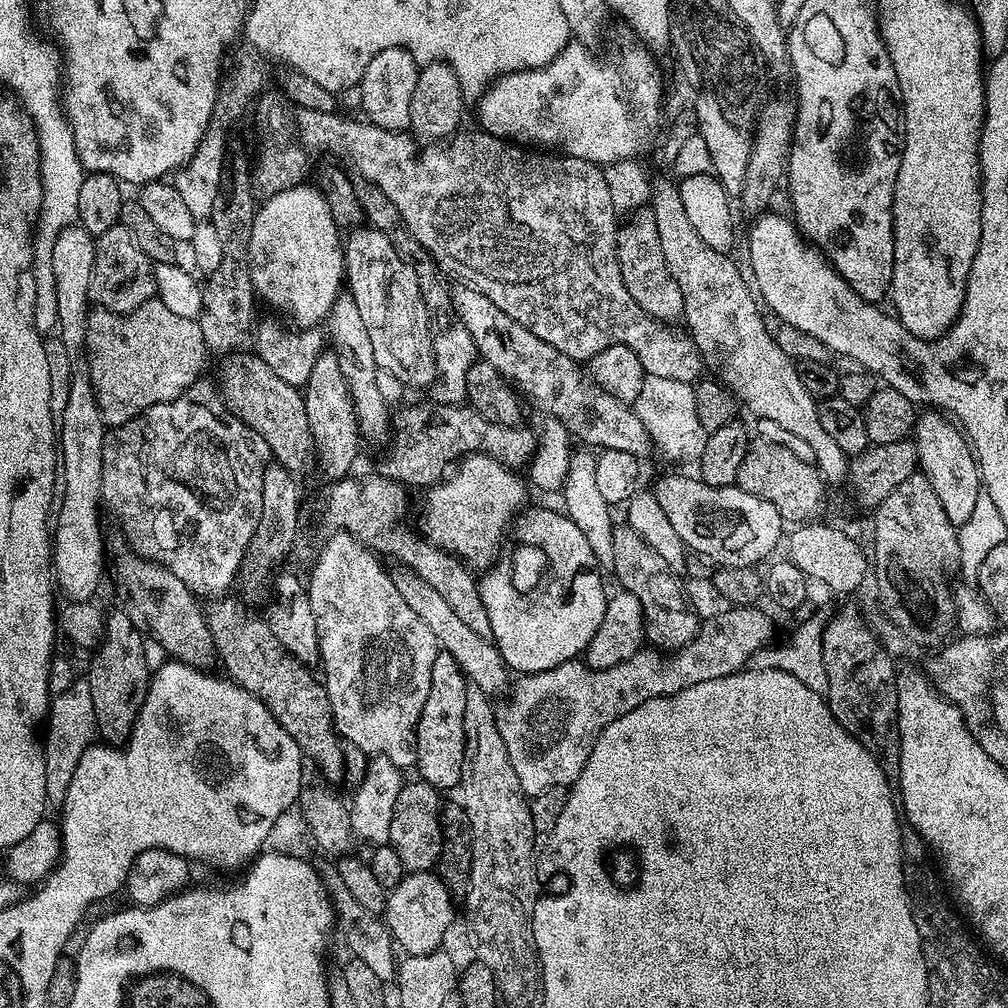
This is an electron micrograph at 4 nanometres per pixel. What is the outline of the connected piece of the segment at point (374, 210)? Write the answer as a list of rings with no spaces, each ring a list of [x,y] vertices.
[[[357,179],[354,183],[354,194],[358,194],[358,202],[362,202],[365,221],[382,234],[386,234],[390,238],[394,250],[398,250],[398,254],[406,263],[415,267],[422,298],[426,302],[429,312],[435,317],[432,357],[436,363],[436,380],[430,385],[431,399],[442,404],[464,404],[466,376],[470,374],[473,364],[477,363],[478,353],[474,346],[474,338],[470,338],[470,330],[466,330],[458,322],[447,320],[447,316],[450,316],[453,293],[448,292],[447,286],[444,285],[445,277],[438,271],[435,261],[429,256],[427,250],[408,235],[408,228],[404,225],[402,214],[398,214],[394,202],[390,202],[390,198],[386,198],[386,194],[382,194],[382,190],[378,190],[378,186],[374,186],[369,180]]]

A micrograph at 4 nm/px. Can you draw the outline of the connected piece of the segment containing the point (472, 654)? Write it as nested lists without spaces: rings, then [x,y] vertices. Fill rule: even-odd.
[[[400,566],[397,569],[397,572],[391,573],[391,578],[394,586],[398,586],[398,594],[402,594],[402,602],[406,602],[406,606],[410,606],[410,610],[414,610],[414,614],[418,614],[418,618],[422,618],[422,622],[426,622],[430,634],[434,634],[437,645],[443,651],[454,654],[464,675],[472,684],[482,689],[489,698],[496,698],[500,691],[503,693],[510,684],[510,679],[508,680],[510,669],[500,657],[500,651],[496,649],[495,643],[491,639],[474,634],[474,630],[470,630],[470,626],[466,626],[466,622],[458,619],[458,614],[454,614],[454,610],[450,610],[446,598],[442,598],[442,594],[438,594],[438,590],[434,590],[429,582],[423,580],[409,568]]]

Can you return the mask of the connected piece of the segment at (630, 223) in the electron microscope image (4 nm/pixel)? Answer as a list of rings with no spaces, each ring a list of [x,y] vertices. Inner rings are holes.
[[[651,207],[635,209],[628,221],[621,223],[616,230],[616,257],[622,274],[622,282],[626,282],[626,290],[630,290],[630,298],[646,310],[655,320],[676,322],[683,317],[684,303],[682,290],[670,274],[670,266],[666,266],[666,257],[662,255],[662,242],[658,239],[658,225],[654,222]]]

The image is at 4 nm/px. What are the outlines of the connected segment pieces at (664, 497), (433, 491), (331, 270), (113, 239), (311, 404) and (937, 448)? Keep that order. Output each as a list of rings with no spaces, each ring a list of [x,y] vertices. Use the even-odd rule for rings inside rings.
[[[664,476],[656,484],[654,503],[662,506],[670,526],[682,538],[685,549],[697,552],[700,556],[709,556],[716,566],[756,566],[759,560],[767,561],[773,555],[780,535],[785,535],[786,522],[780,511],[770,502],[758,499],[754,494],[746,494],[738,487],[715,488],[692,476]]]
[[[485,452],[463,457],[451,474],[445,475],[440,483],[431,485],[423,493],[419,528],[423,539],[436,548],[451,552],[456,559],[463,560],[469,569],[491,568],[501,555],[500,543],[504,535],[507,532],[509,535],[514,521],[525,507],[524,499],[530,493],[529,485],[516,475],[513,469],[490,458]]]
[[[308,182],[295,184],[290,190],[282,190],[282,194],[267,197],[257,207],[248,243],[248,270],[252,273],[252,286],[257,297],[270,307],[285,312],[296,323],[293,325],[308,330],[319,320],[320,323],[327,321],[328,311],[334,306],[345,281],[344,244],[341,229],[336,227],[330,206],[326,206],[326,198],[319,188]]]
[[[115,224],[106,234],[95,237],[96,249],[91,253],[94,258],[94,274],[90,278],[88,299],[93,305],[111,312],[137,312],[138,309],[156,296],[156,273],[153,261],[148,259],[134,242],[134,234],[126,226]]]
[[[331,350],[321,352],[314,362],[310,378],[302,385],[302,395],[306,406],[306,422],[310,426],[310,434],[316,447],[315,467],[317,469],[320,467],[324,471],[328,482],[341,480],[355,469],[352,467],[356,464],[362,437],[352,395],[346,378],[342,378],[342,366],[338,366],[335,352]]]
[[[924,410],[916,418],[914,443],[920,459],[919,471],[930,482],[930,486],[934,486],[934,494],[938,494],[938,502],[942,502],[942,510],[946,510],[946,518],[950,518],[950,522],[957,526],[966,523],[970,519],[970,514],[974,514],[978,494],[982,491],[980,465],[976,462],[976,453],[972,451],[967,435],[943,411]]]

